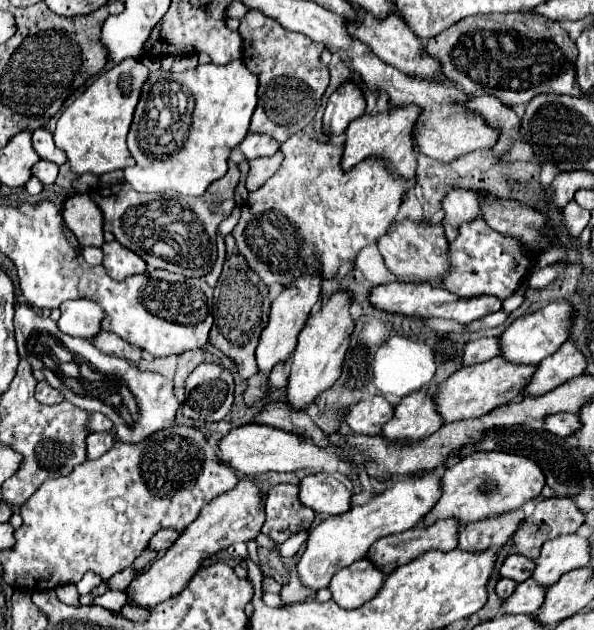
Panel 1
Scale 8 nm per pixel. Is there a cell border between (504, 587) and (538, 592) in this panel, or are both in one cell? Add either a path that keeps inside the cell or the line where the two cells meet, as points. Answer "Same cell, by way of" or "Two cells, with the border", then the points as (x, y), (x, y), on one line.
Two cells, with the border (502, 600), (507, 600), (508, 598), (510, 598), (510, 596), (514, 594), (515, 587), (517, 587), (518, 584)

